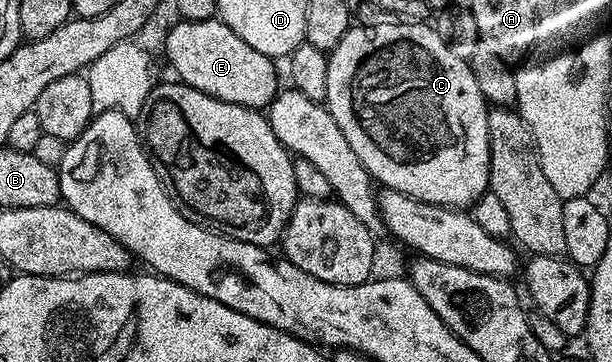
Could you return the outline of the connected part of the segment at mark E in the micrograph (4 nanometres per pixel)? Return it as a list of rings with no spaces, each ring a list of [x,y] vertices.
[[[218,17],[193,23],[176,21],[164,39],[164,55],[176,70],[175,78],[179,82],[218,101],[264,109],[278,94],[273,56],[250,49],[250,45]]]

